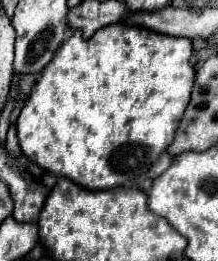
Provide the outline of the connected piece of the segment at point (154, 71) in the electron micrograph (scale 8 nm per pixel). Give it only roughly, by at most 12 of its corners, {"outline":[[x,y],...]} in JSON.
{"outline":[[78,29],[18,115],[84,189],[140,181],[196,81],[192,41]]}

